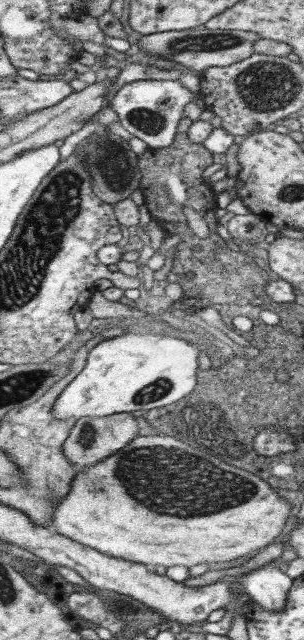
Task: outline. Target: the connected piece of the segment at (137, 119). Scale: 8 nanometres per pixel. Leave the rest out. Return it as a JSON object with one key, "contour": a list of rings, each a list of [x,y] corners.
{"contour":[[[135,80],[127,82],[115,94],[111,107],[117,112],[123,128],[135,138],[141,138],[149,148],[165,148],[173,142],[179,121],[184,118],[187,104],[199,98],[200,91],[191,91],[179,81]]]}

